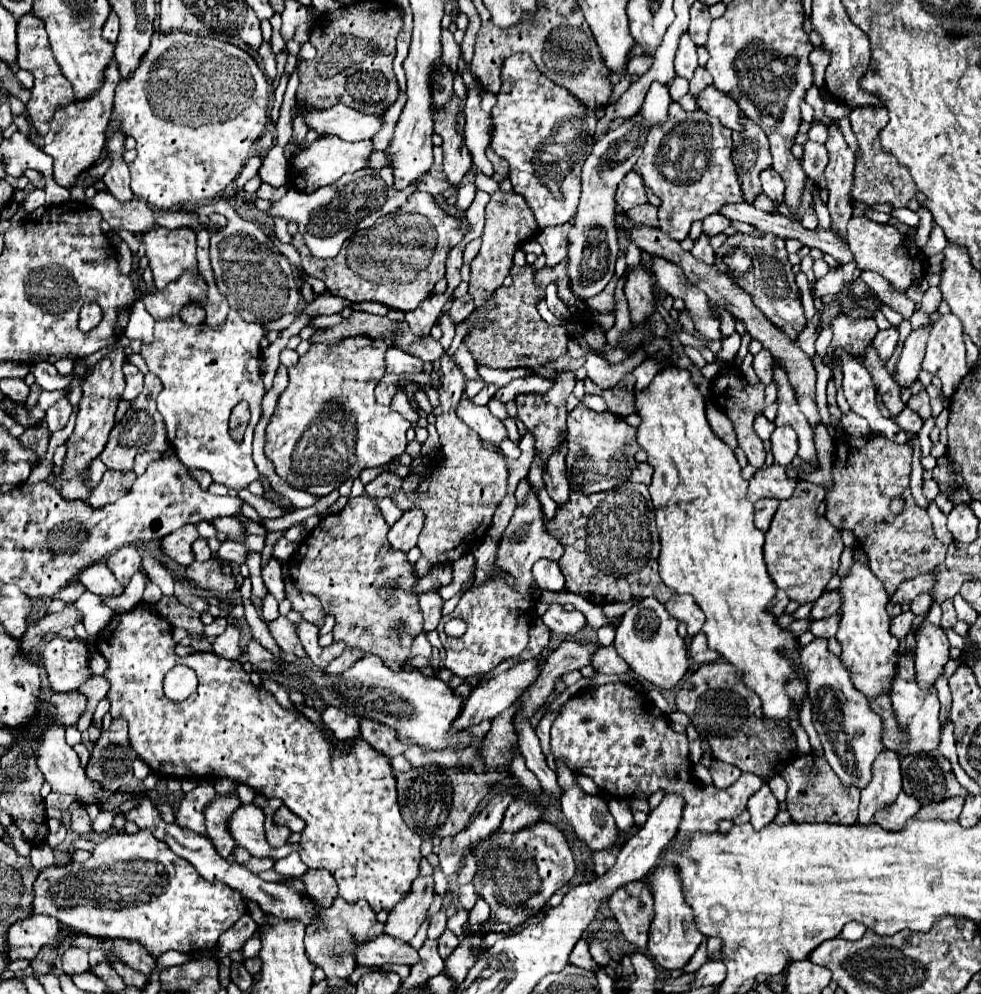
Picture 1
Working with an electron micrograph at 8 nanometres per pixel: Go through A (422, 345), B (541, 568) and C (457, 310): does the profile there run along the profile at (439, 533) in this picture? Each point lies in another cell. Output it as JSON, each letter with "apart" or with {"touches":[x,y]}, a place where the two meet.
{"A":{"touches":[442,348]},"B":"apart","C":{"touches":[450,319]}}

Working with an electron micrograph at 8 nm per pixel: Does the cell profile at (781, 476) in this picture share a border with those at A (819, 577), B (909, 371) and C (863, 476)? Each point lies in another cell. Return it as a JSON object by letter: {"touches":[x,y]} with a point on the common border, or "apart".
{"A":{"touches":[791,493]},"B":"apart","C":"apart"}

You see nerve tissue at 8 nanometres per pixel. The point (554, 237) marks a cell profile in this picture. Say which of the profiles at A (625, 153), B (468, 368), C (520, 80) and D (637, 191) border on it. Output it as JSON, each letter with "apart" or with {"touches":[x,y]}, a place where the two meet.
{"A":{"touches":[567,240]},"B":"apart","C":{"touches":[555,225]},"D":"apart"}

